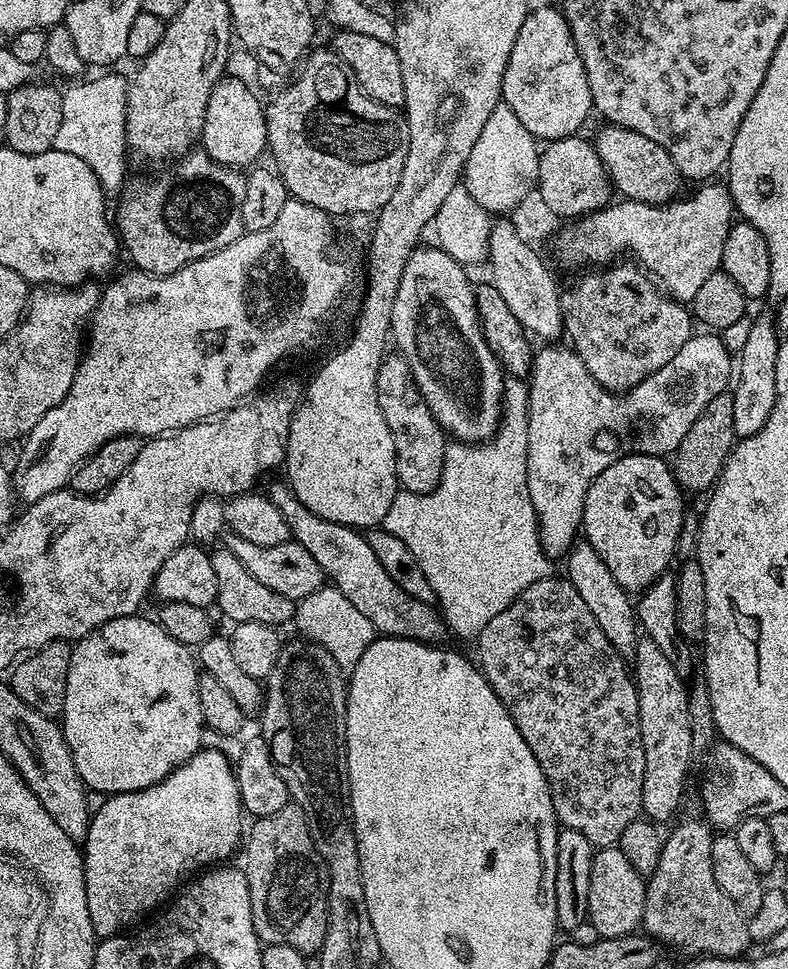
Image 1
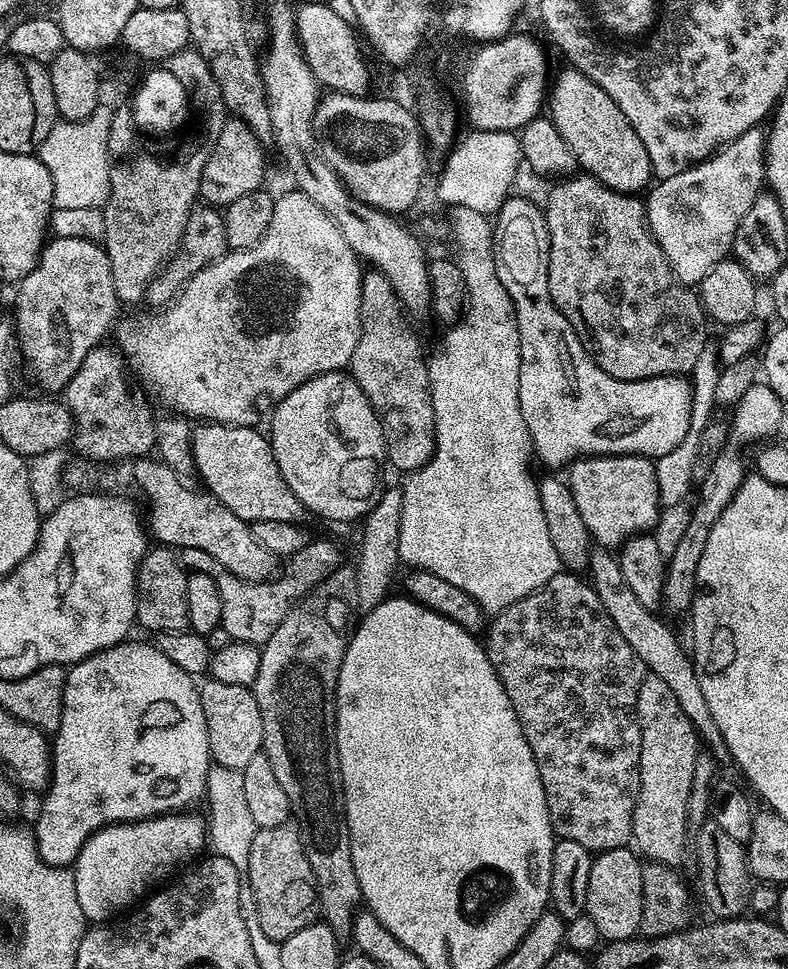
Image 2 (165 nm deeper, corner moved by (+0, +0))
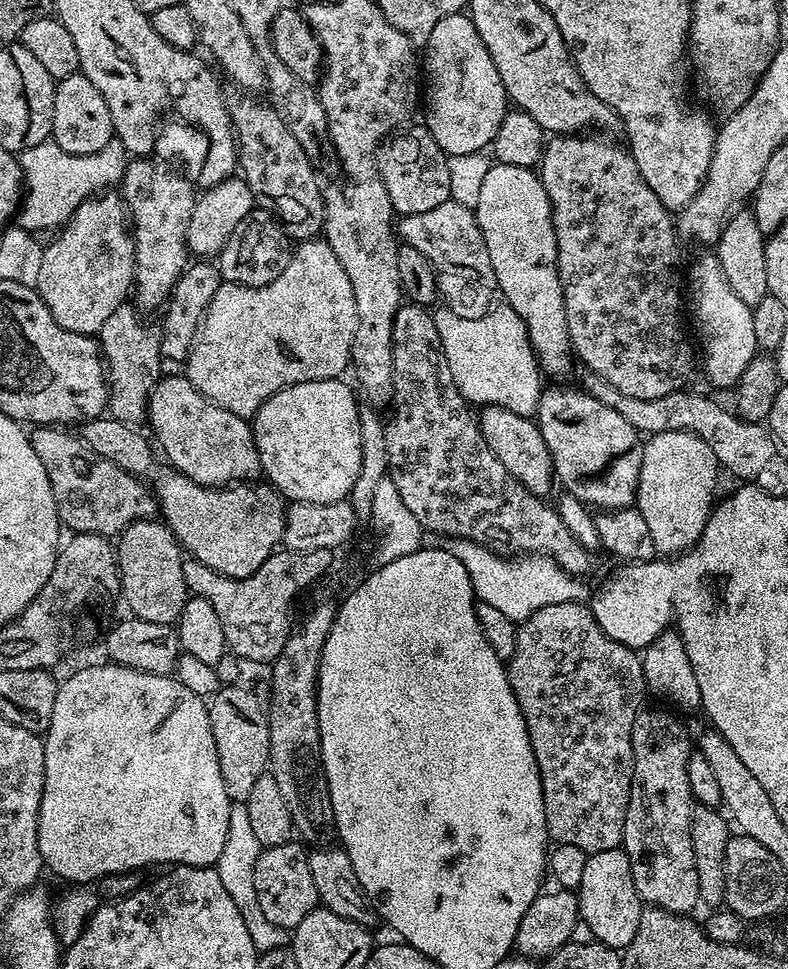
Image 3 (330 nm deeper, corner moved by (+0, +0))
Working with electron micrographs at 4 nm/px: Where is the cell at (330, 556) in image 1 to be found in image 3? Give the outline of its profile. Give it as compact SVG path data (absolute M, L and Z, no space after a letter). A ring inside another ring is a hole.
M165 375L163 378L157 380L156 384L152 388L152 393L148 395L148 410L146 413L146 421L152 427L151 435L154 437L156 435L155 443L158 445L160 443L160 448L164 451L164 456L169 465L175 468L177 472L183 474L186 478L190 478L194 482L199 484L205 484L207 488L219 488L221 486L227 486L229 484L234 484L237 482L252 482L261 475L260 471L260 459L258 458L258 450L256 449L256 443L254 442L254 434L252 433L252 425L249 423L245 417L234 414L230 410L226 410L222 406L217 404L212 404L208 399L206 399L201 392L196 389L195 384L192 383L191 379L185 378L183 375L180 376L168 376Z

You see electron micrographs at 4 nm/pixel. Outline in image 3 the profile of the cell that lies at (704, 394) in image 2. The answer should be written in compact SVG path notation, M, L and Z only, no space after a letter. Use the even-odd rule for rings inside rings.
M662 432L652 434L643 441L644 453L640 467L640 481L636 487L634 507L646 518L650 526L652 547L660 554L679 554L696 547L708 517L712 514L716 496L716 479L722 473L722 465L714 450L702 438L692 432Z

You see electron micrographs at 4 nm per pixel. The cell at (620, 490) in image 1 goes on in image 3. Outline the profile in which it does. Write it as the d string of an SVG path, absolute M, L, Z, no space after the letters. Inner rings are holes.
M545 387L536 408L534 419L552 455L555 479L563 491L593 509L633 507L644 453L641 433L618 410L576 388Z

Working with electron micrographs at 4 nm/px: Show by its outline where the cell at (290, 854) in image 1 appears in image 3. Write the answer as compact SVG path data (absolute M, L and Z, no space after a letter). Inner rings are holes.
M289 842L263 849L258 862L254 862L254 890L258 890L258 903L262 906L262 914L266 914L274 926L294 930L306 914L318 907L319 894L310 874L309 853L303 843Z

